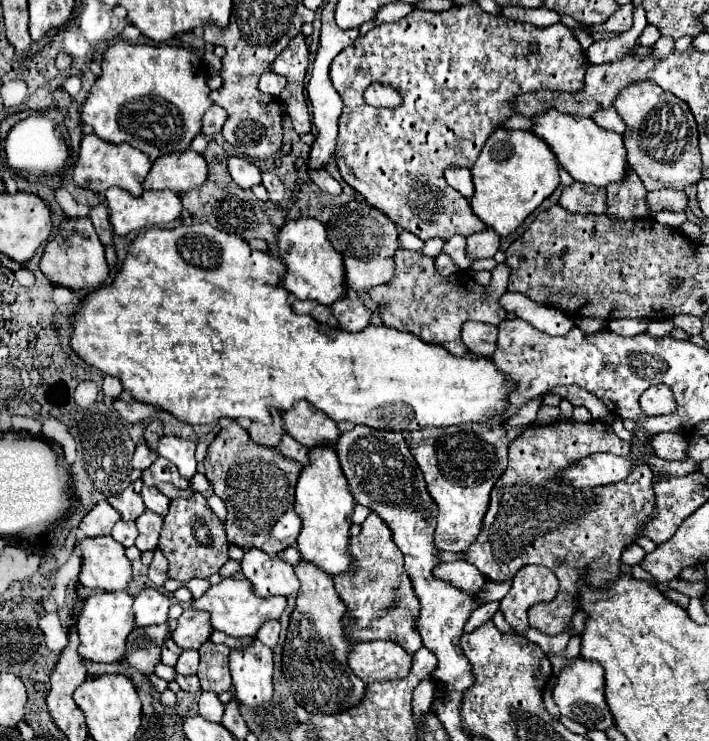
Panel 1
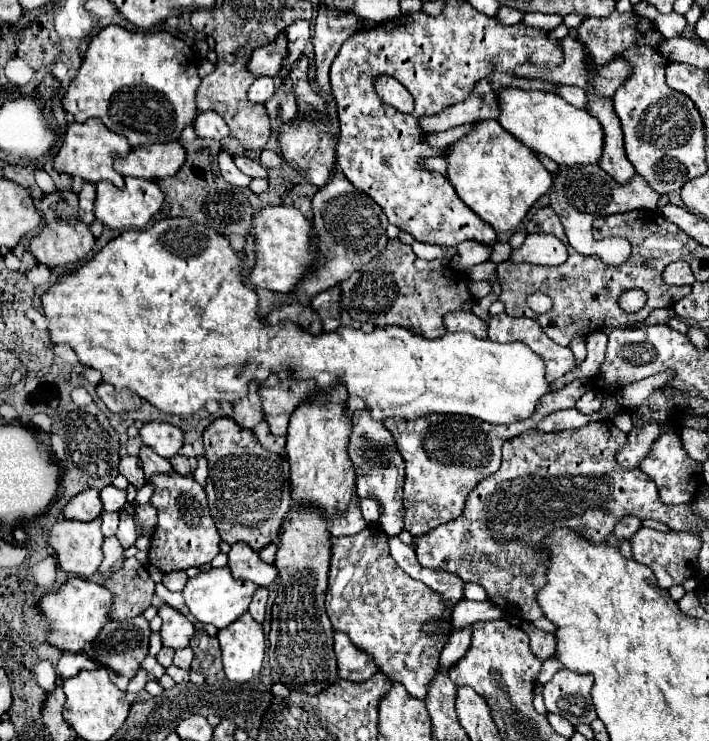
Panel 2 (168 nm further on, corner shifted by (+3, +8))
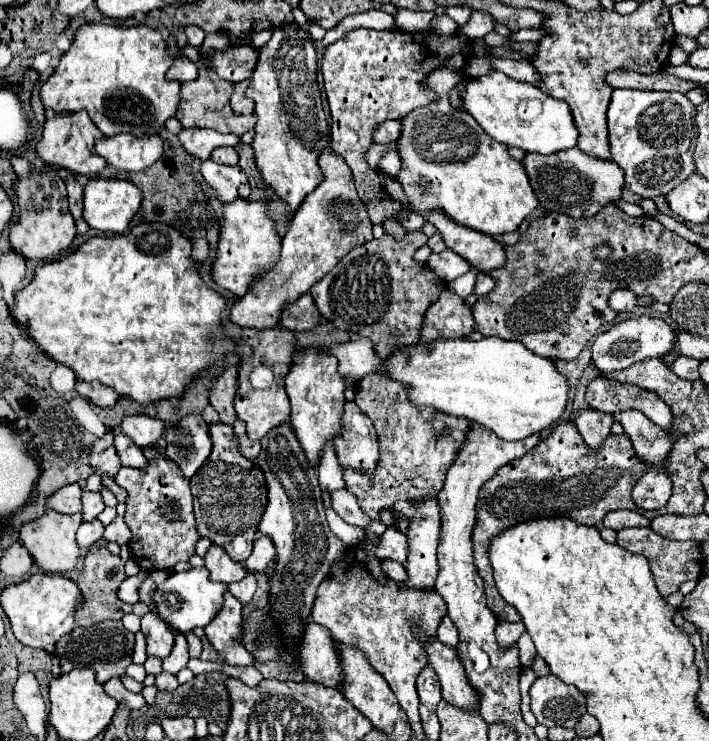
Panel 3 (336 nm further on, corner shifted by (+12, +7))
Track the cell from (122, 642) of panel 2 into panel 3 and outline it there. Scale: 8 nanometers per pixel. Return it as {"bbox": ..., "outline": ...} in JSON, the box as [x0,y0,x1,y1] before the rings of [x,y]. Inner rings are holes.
{"bbox":[56,620,134,684],"outline":[[[104,620],[90,628],[82,628],[82,626],[74,628],[56,646],[58,646],[56,656],[60,658],[62,672],[70,672],[72,668],[92,668],[96,672],[96,680],[104,684],[110,678],[126,676],[126,668],[132,664],[134,634],[124,628],[122,620]]]}

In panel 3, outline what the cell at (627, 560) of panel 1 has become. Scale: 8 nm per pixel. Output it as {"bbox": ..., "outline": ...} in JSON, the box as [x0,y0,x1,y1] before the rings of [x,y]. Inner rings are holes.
{"bbox":[602,510,650,532],"outline":[[[614,510],[614,512],[610,512],[610,514],[602,520],[602,524],[604,524],[606,528],[612,528],[612,530],[618,532],[618,530],[628,528],[628,526],[648,526],[650,520],[644,518],[642,514],[634,512],[634,510]]]}

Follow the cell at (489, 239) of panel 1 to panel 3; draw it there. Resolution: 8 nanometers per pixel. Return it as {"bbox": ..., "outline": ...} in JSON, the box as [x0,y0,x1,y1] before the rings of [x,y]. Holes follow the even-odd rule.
{"bbox":[428,250,472,282],"outline":[[[444,250],[440,254],[432,254],[428,260],[428,266],[444,280],[444,282],[452,282],[454,278],[466,274],[472,270],[472,266],[468,264],[468,260],[464,260],[462,256],[458,256],[452,250]]]}

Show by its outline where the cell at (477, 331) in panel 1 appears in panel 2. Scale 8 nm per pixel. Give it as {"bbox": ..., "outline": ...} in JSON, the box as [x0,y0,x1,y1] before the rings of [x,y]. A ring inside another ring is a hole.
{"bbox":[443,311,487,337],"outline":[[[451,311],[443,319],[447,331],[467,331],[475,337],[487,337],[487,323],[469,311]]]}

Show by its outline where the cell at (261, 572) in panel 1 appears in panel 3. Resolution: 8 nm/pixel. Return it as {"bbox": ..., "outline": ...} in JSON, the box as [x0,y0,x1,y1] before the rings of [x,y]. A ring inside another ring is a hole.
{"bbox":[204,546,248,584],"outline":[[[210,546],[210,550],[204,556],[204,562],[210,570],[210,580],[212,582],[224,582],[224,584],[232,584],[238,582],[242,578],[246,578],[248,570],[242,562],[234,562],[222,546]]]}

